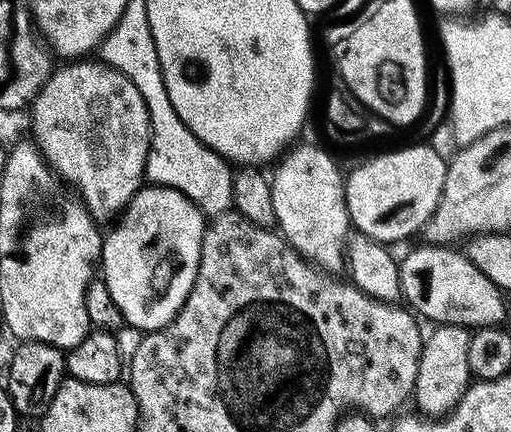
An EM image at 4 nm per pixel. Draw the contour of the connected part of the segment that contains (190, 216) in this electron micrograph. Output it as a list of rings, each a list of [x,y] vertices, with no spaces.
[[[147,184],[138,190],[117,218],[111,233],[102,242],[100,277],[105,281],[116,307],[120,307],[123,322],[141,331],[159,329],[167,325],[184,307],[188,295],[194,290],[200,267],[200,247],[208,221],[201,209],[195,207],[180,191],[167,186]]]

